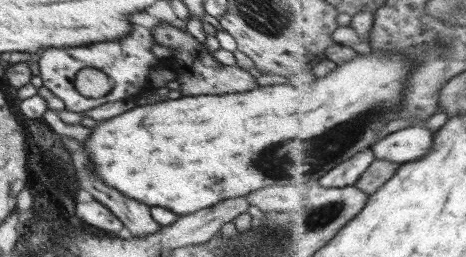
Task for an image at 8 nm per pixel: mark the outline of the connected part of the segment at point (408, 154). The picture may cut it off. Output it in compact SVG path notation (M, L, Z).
M425 125L409 126L387 135L373 146L377 158L385 158L397 163L421 161L431 153L435 135Z

